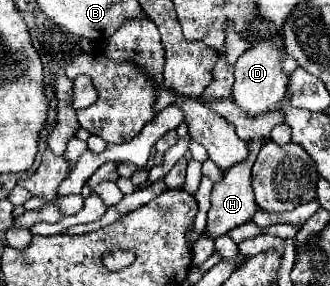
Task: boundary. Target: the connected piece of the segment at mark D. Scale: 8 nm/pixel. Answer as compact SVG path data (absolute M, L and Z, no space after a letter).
M264 41L242 53L242 57L236 61L236 83L232 91L232 103L244 109L248 115L266 115L278 109L278 105L284 101L288 77L284 75L280 67L280 43L278 41Z

